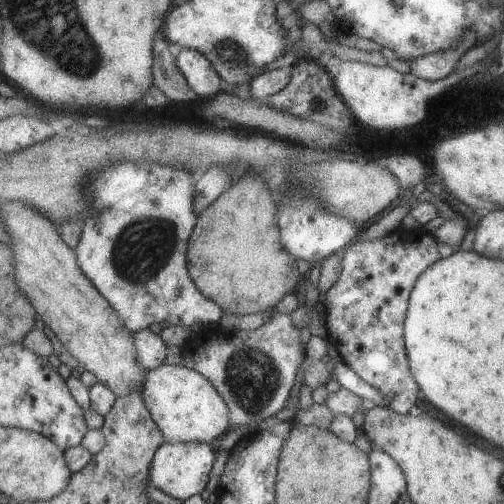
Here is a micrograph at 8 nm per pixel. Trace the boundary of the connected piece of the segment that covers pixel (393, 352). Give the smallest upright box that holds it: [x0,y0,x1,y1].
[323,227,441,415]

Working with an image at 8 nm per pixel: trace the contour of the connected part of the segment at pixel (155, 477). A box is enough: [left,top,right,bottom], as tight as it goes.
[149,441,214,501]

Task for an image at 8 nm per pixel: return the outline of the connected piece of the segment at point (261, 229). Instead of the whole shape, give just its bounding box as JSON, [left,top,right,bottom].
[187,171,302,315]

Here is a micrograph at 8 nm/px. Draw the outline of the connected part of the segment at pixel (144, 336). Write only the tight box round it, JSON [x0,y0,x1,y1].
[134,328,168,370]

